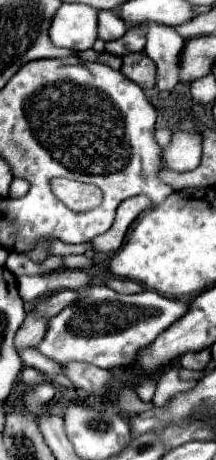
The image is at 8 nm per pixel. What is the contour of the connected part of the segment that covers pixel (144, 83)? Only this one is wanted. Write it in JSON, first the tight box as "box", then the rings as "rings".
{"box":[121,52,155,88],"rings":[[[139,52],[123,56],[121,74],[141,88],[155,86],[155,62],[149,56],[141,56]]]}

